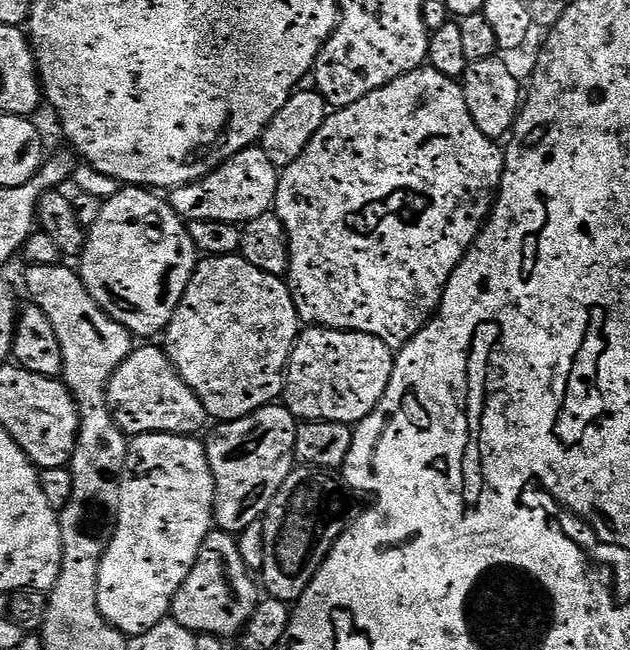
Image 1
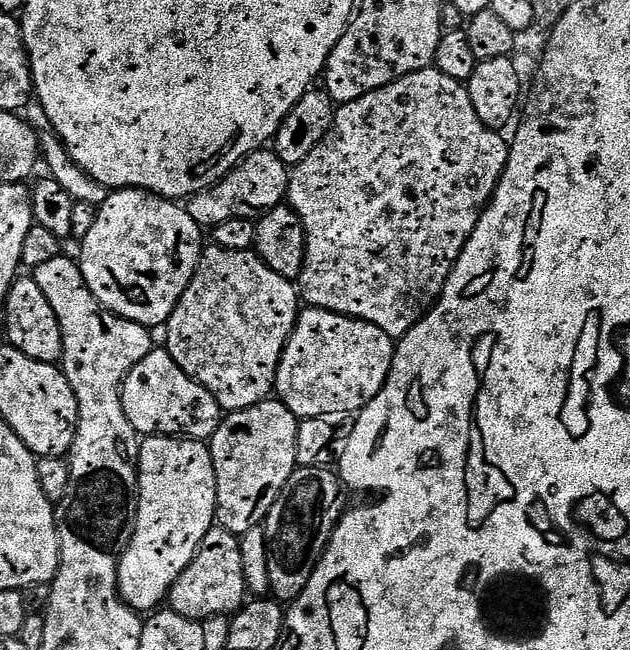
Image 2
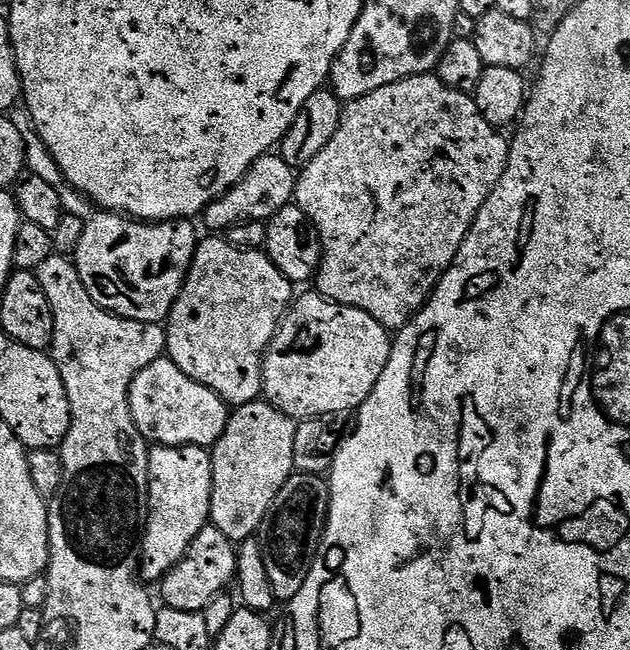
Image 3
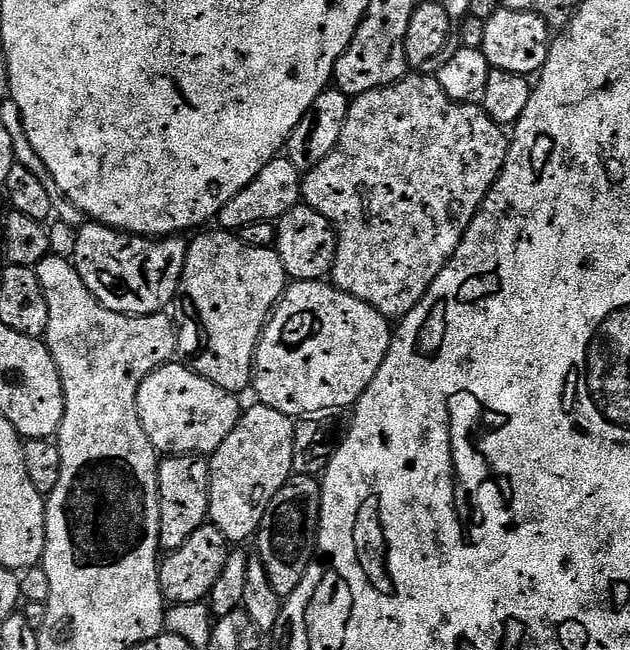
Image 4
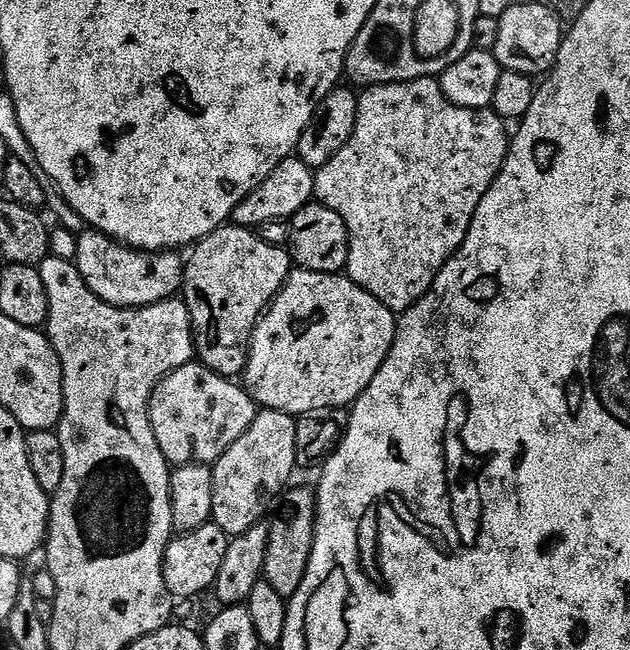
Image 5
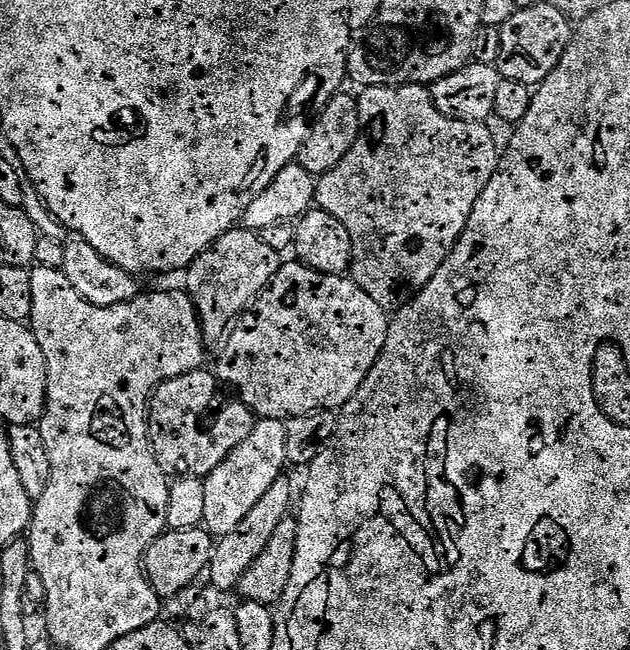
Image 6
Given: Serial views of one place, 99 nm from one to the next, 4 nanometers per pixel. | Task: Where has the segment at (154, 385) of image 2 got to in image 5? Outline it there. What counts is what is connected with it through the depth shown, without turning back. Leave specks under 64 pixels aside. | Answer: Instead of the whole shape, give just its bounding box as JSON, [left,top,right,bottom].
[148,362,258,465]

